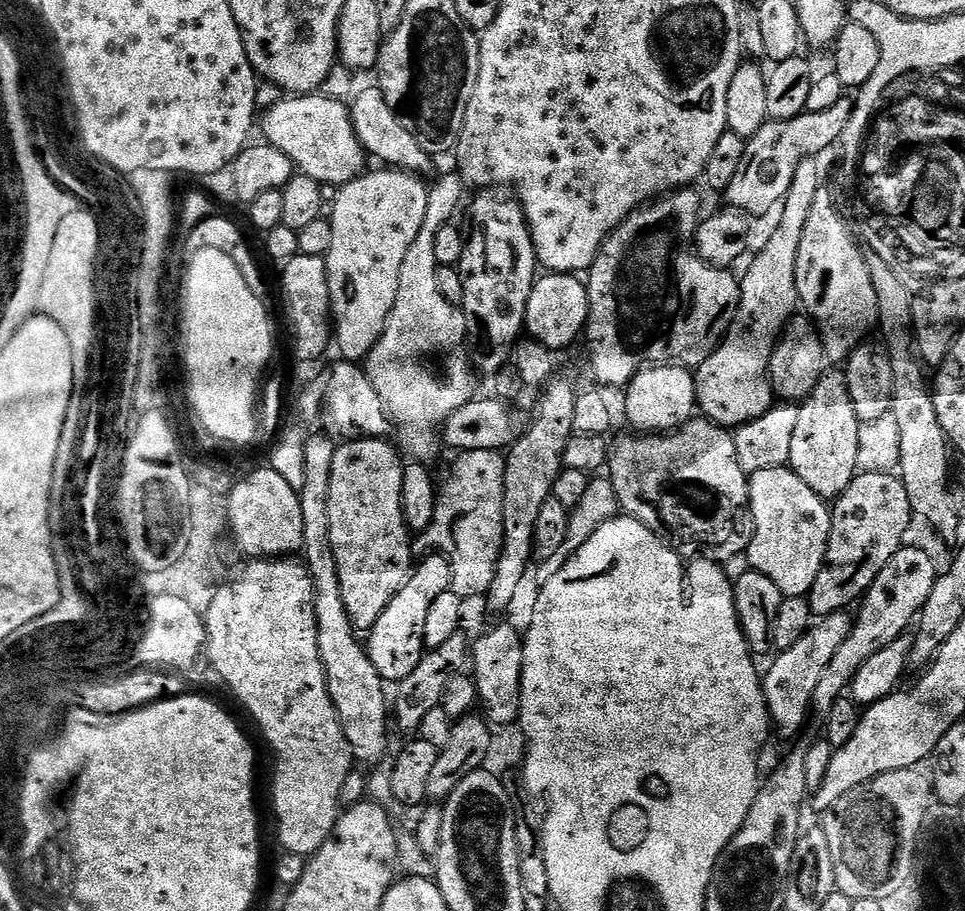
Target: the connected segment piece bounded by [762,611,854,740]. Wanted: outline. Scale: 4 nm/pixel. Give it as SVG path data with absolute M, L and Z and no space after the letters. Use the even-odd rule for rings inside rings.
M847 611L835 612L813 623L805 636L798 638L798 642L794 642L790 650L779 653L775 657L777 660L769 666L768 673L763 673L762 683L768 718L775 735L777 732L782 739L788 740L791 736L799 734L800 727L812 708L814 690L818 688L818 682L821 681L826 666L830 666L834 654L838 654L838 646L842 646L842 642L846 642L850 634L854 620L848 615Z

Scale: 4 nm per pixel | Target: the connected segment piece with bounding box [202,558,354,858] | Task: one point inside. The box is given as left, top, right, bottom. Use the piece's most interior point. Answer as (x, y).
(262, 639)

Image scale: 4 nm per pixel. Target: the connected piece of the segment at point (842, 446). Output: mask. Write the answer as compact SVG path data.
M824 387L815 388L812 395L799 405L797 420L794 422L793 438L790 441L787 467L791 468L792 473L800 478L821 500L832 502L837 496L844 493L852 479L858 475L856 463L858 462L858 438L862 422L857 419L856 411L843 387Z

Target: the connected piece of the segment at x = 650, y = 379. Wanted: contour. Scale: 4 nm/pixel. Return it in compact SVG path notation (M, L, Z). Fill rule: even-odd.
M675 364L649 366L627 385L624 396L624 412L640 434L667 434L677 431L697 415L696 377L687 368Z

